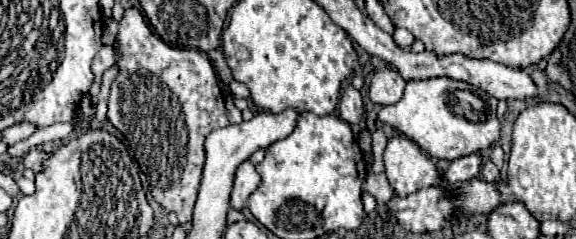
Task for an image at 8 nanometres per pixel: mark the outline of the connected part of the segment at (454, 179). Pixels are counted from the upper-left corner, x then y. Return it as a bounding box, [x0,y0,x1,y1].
[444,153,484,183]

